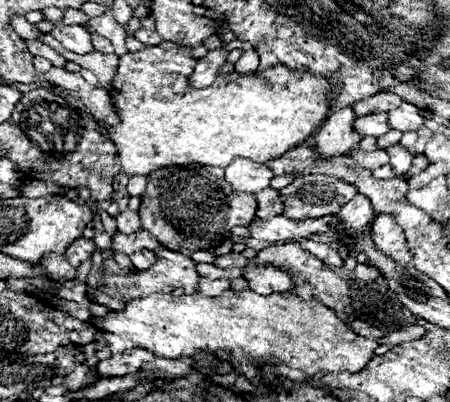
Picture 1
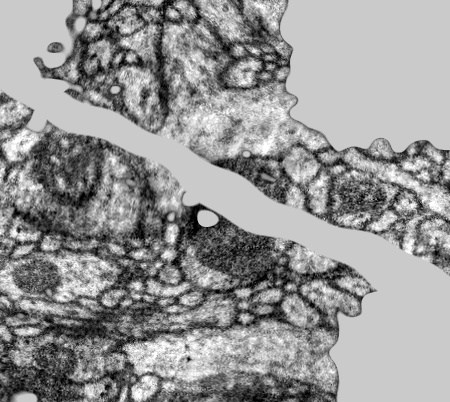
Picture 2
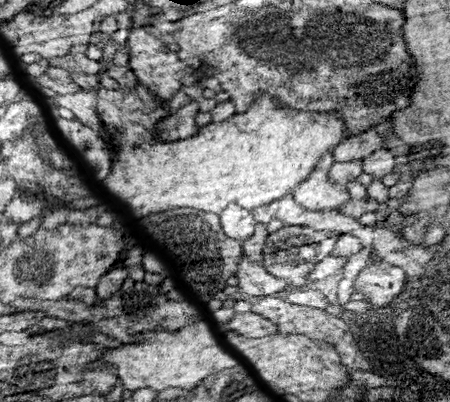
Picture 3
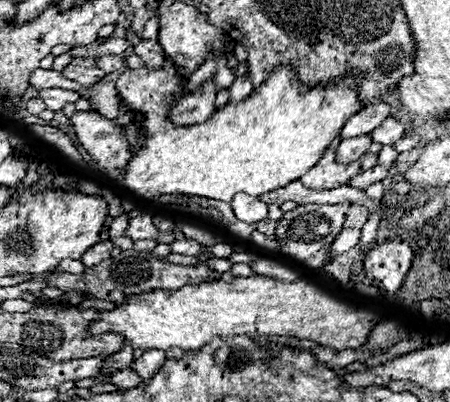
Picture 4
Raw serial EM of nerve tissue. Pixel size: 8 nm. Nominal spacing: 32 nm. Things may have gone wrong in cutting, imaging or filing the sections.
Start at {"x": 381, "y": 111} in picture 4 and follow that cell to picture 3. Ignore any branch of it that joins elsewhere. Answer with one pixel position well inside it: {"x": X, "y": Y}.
{"x": 357, "y": 148}

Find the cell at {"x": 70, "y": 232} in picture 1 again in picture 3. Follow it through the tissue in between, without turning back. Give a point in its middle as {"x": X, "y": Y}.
{"x": 48, "y": 267}

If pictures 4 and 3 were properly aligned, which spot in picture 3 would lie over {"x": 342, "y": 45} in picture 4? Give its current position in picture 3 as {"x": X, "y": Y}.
{"x": 329, "y": 72}

